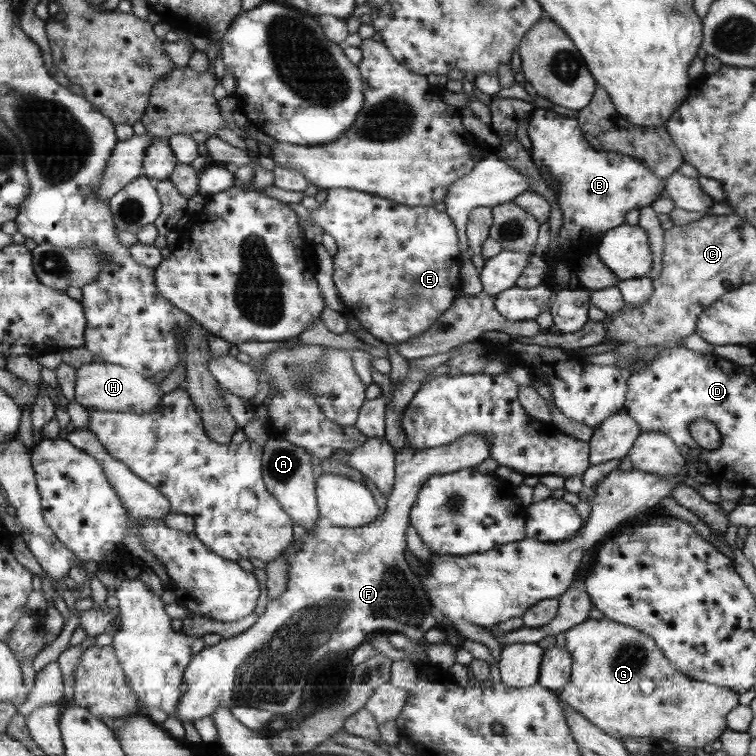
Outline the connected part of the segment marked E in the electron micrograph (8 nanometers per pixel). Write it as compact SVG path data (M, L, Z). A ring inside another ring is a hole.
M332 188L327 191L328 196L318 209L306 209L302 203L294 203L289 207L293 208L294 212L297 212L298 216L302 217L302 220L314 221L318 226L321 226L324 229L324 233L328 233L332 238L334 238L338 248L336 254L333 256L333 284L336 287L336 292L338 293L340 300L347 306L346 312L358 320L358 322L360 322L372 337L387 344L386 350L388 350L390 354L390 360L392 360L393 365L389 374L390 379L394 385L398 385L398 387L400 387L400 383L408 377L410 364L408 360L396 353L396 349L394 349L393 344L406 342L416 334L426 332L437 321L437 318L440 318L440 316L442 316L442 314L452 306L452 302L454 302L454 298L458 296L458 292L463 290L461 280L461 239L459 232L457 231L457 226L452 224L453 219L449 214L446 214L446 211L436 212L434 207L404 206L404 204L398 204L393 200L388 200L386 197L380 197L373 193L360 192L358 190L350 190L347 188Z

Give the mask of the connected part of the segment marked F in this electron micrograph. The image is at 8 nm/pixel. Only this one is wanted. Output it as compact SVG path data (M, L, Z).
M466 435L464 438L460 438L457 442L447 444L446 446L436 448L423 448L414 449L410 445L406 444L400 447L395 454L395 484L390 497L388 497L387 509L382 515L374 520L373 523L358 528L340 528L337 525L331 525L323 522L316 531L304 531L300 529L295 533L294 543L291 544L281 557L286 557L289 562L289 581L287 582L287 589L278 598L272 600L272 602L266 605L264 614L258 617L255 624L248 628L245 632L242 632L239 636L234 638L224 639L214 644L214 646L204 647L200 652L197 652L193 656L193 662L189 667L186 667L185 681L188 684L188 690L185 695L182 696L179 707L177 708L177 714L174 714L178 720L182 723L184 721L192 721L203 716L211 716L220 707L234 708L235 706L249 706L250 708L259 708L260 710L268 710L272 712L274 716L281 714L292 714L300 708L302 700L300 696L304 694L304 686L306 686L306 678L308 678L308 672L310 668L320 662L322 658L328 656L328 652L346 652L346 650L352 650L352 648L360 647L366 640L366 636L371 633L400 633L406 638L410 638L412 642L422 645L427 650L429 656L429 662L431 662L438 669L444 669L448 671L448 668L455 663L455 651L450 644L431 645L426 639L424 634L431 630L431 628L437 628L439 625L439 618L435 614L432 606L429 603L429 596L426 596L424 589L421 587L419 577L410 569L408 562L404 559L403 552L406 550L406 530L408 528L408 521L410 520L409 514L412 506L417 503L417 496L422 489L422 486L434 475L450 474L452 472L458 472L463 468L470 468L477 466L484 462L486 458L490 458L490 447L484 437L478 437L478 435Z

